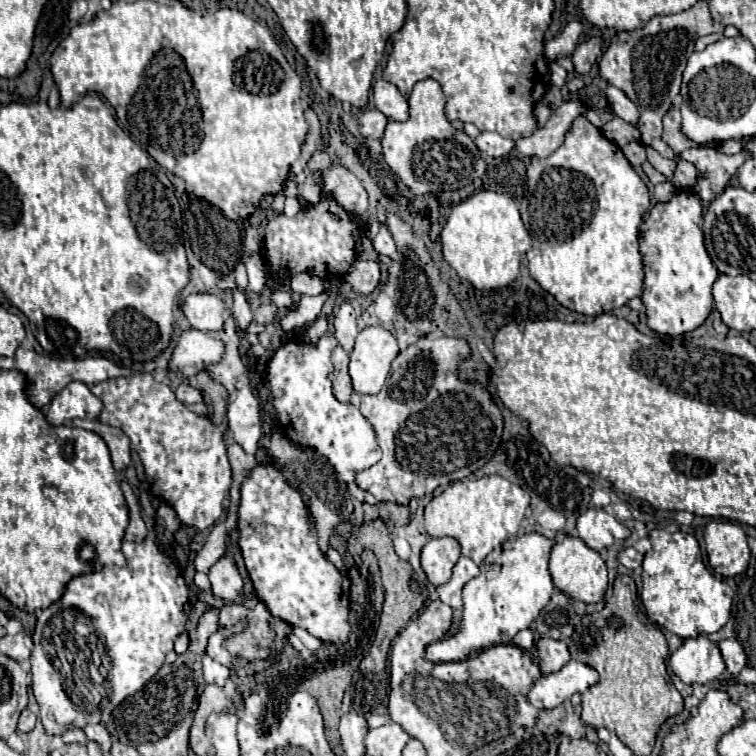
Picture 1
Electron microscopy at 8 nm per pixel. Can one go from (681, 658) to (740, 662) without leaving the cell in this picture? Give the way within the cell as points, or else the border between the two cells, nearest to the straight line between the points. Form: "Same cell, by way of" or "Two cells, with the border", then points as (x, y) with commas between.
Two cells, with the border (718, 644), (722, 657), (724, 658), (724, 663), (726, 664), (726, 675)

